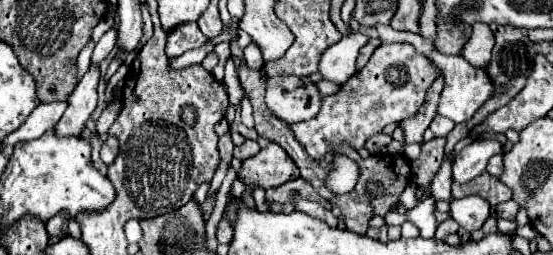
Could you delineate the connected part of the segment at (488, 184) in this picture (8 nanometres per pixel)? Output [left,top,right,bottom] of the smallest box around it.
[452,174,512,206]

